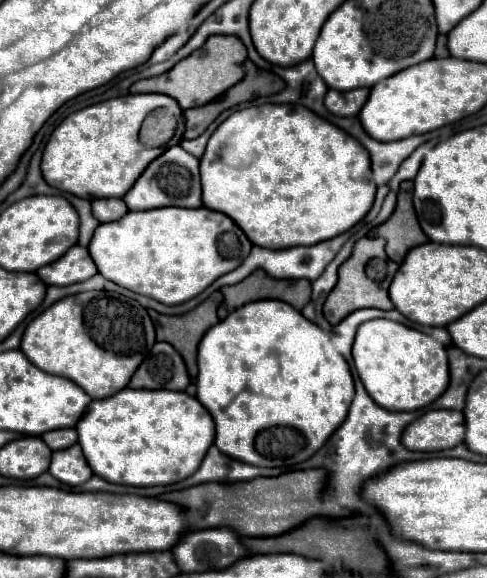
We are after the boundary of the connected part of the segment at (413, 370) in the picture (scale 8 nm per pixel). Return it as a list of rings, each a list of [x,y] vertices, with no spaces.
[[[389,319],[361,323],[353,343],[353,359],[371,399],[391,411],[423,409],[447,389],[449,367],[445,345],[417,329]]]

